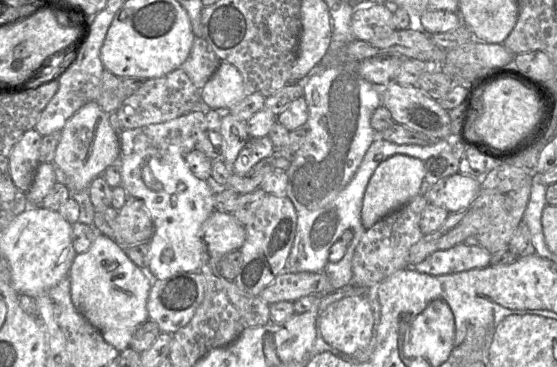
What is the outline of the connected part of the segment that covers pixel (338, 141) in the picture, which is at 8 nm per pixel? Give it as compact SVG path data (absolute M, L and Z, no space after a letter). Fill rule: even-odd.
M354 61L354 62L346 63L340 66L323 68L321 70L317 68L309 75L307 79L305 79L305 81L303 82L303 98L305 99L308 106L309 115L308 115L308 120L306 122L306 124L308 125L308 134L302 146L294 153L290 167L285 171L288 178L286 196L291 200L291 202L293 203L297 211L296 235L295 235L290 253L287 258L285 271L290 273L323 272L329 279L330 291L338 290L352 283L352 258L353 258L356 246L360 242L360 239L366 230L363 227L361 222L361 209L363 204L363 198L364 198L364 194L365 194L365 190L368 185L368 182L372 174L376 170L376 168L383 161L385 161L386 159L396 154L407 155L410 157L418 158L422 161L426 161L427 159L433 156L436 156L440 154L441 152L449 149L452 144L458 142L456 135L452 134L452 121L451 121L451 134L449 137L445 139L441 139L441 140L435 140L433 143L429 145L425 145L425 146L400 145L400 144L395 144L386 140L375 138L375 131L373 130L371 126L371 116L373 112L381 105L381 89L383 87L377 87L373 85L372 83L363 79L358 71L359 63L360 61ZM347 229L351 229L353 231L353 238L346 247L345 255L340 261L336 263L328 262L329 249L336 241L340 239L343 232L346 231Z

